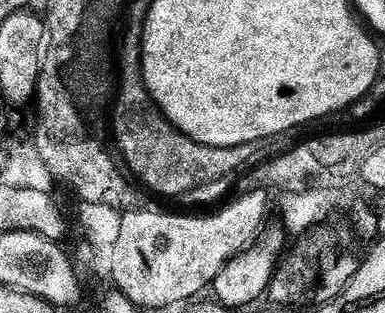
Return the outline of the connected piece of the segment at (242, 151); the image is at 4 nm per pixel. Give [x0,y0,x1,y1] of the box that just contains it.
[110,44,253,206]

